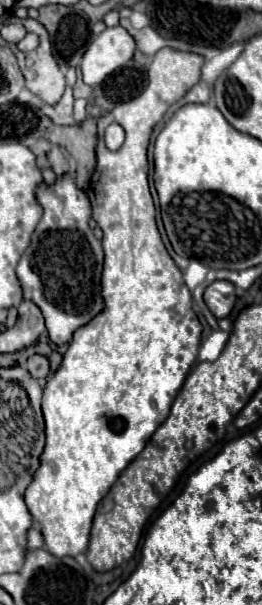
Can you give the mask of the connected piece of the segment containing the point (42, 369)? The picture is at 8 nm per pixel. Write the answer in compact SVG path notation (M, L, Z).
M31 355L27 359L27 371L35 379L47 379L49 377L49 359L45 359L41 355Z

